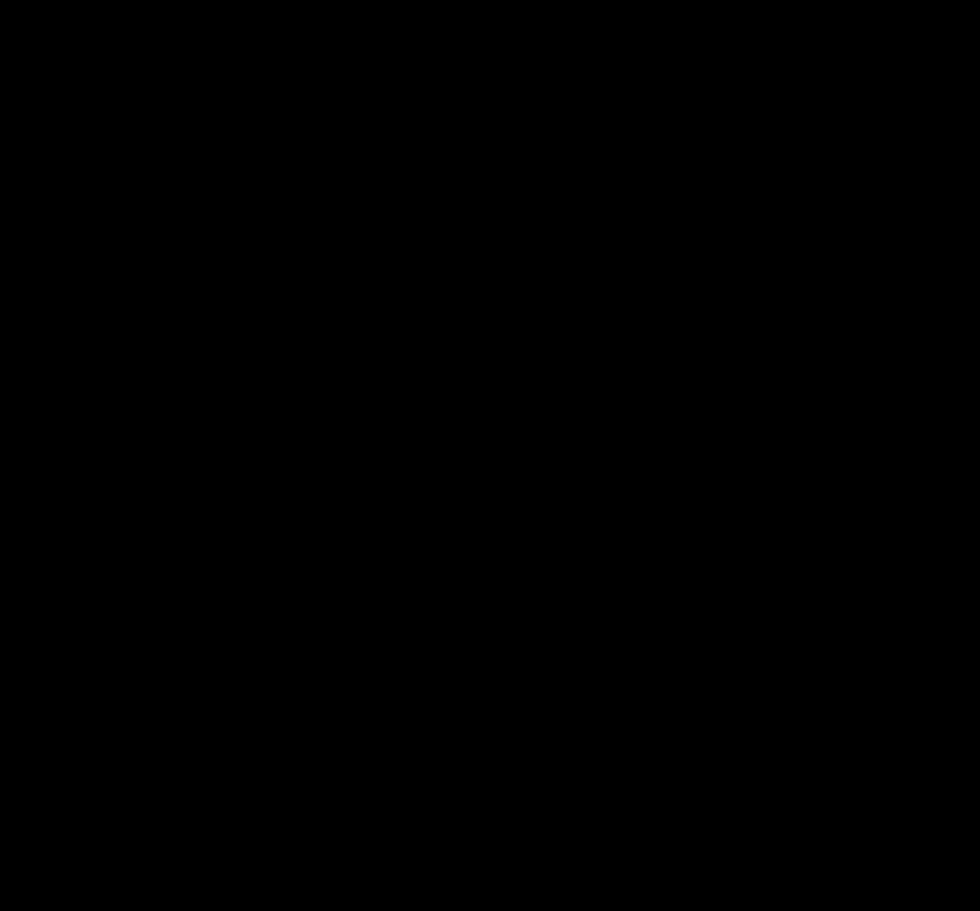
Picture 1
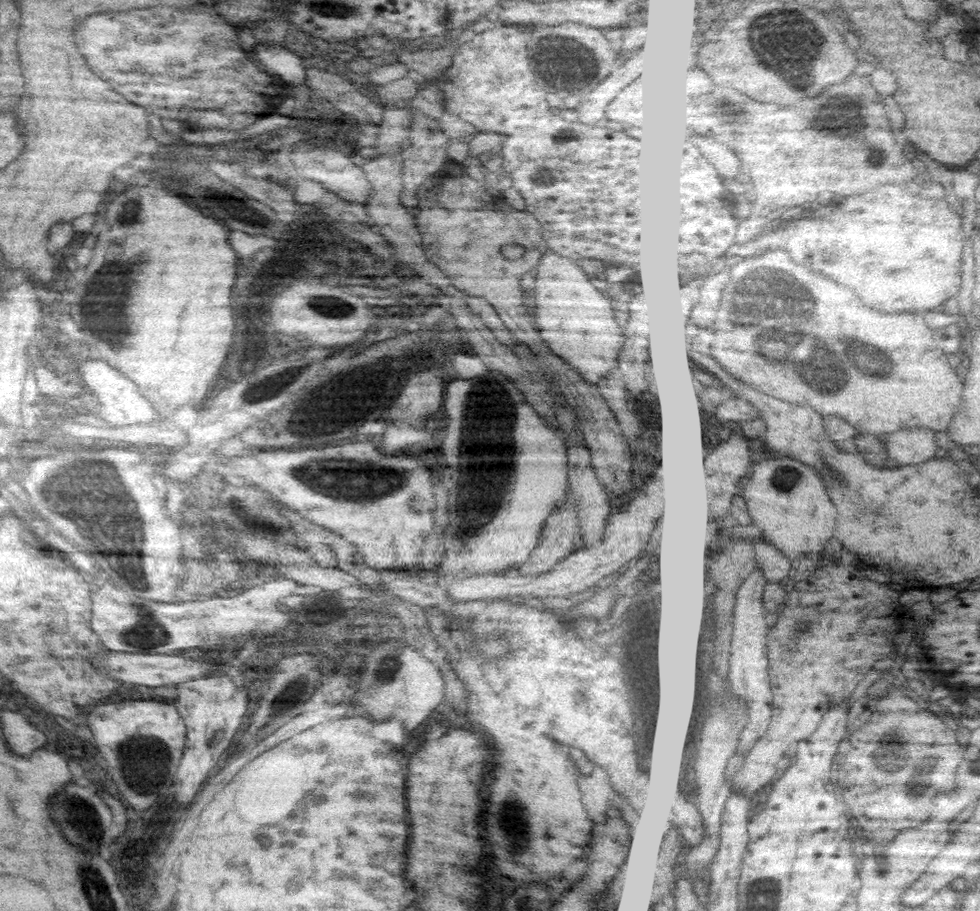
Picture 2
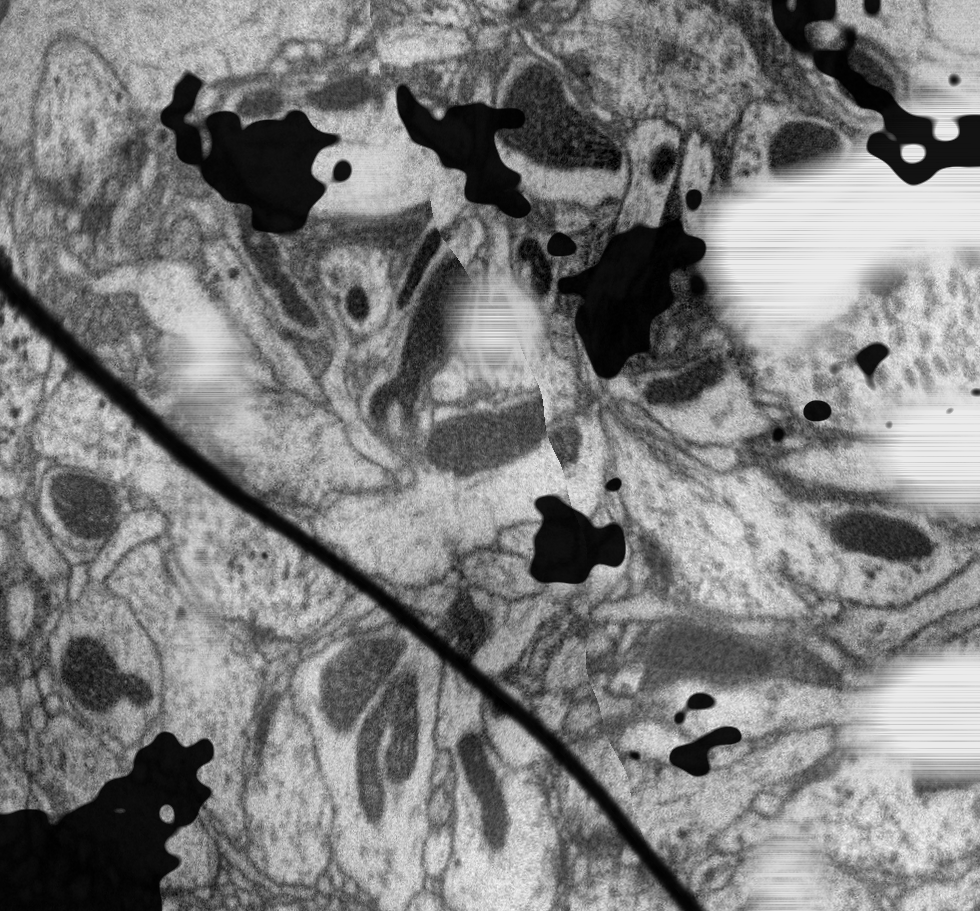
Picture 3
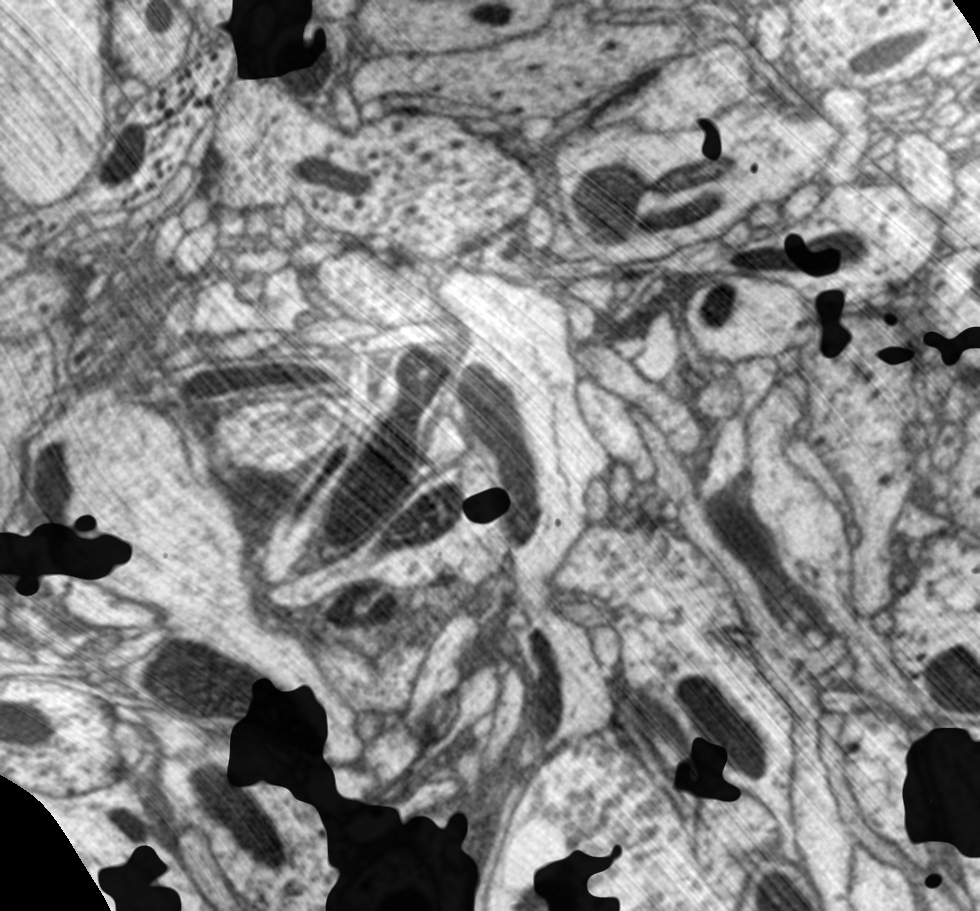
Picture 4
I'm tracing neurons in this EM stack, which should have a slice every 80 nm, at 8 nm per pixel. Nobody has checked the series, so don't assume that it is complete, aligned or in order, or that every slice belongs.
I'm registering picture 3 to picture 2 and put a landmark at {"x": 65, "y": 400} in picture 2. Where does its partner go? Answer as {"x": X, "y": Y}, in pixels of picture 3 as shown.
{"x": 460, "y": 97}

